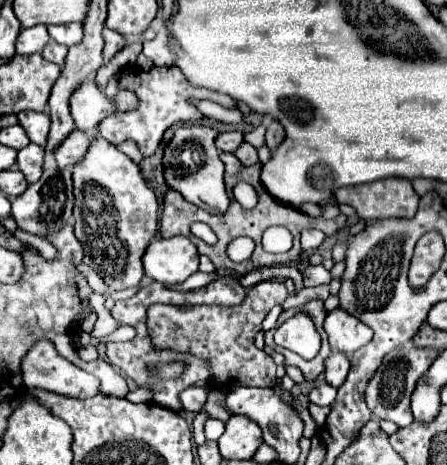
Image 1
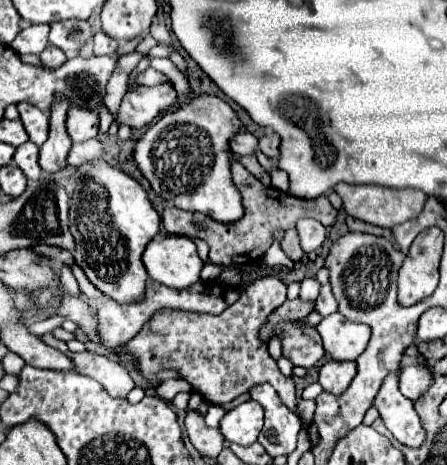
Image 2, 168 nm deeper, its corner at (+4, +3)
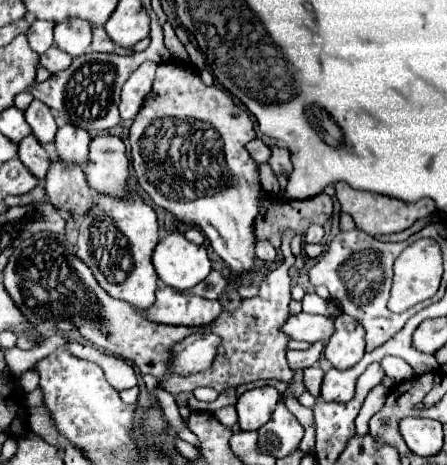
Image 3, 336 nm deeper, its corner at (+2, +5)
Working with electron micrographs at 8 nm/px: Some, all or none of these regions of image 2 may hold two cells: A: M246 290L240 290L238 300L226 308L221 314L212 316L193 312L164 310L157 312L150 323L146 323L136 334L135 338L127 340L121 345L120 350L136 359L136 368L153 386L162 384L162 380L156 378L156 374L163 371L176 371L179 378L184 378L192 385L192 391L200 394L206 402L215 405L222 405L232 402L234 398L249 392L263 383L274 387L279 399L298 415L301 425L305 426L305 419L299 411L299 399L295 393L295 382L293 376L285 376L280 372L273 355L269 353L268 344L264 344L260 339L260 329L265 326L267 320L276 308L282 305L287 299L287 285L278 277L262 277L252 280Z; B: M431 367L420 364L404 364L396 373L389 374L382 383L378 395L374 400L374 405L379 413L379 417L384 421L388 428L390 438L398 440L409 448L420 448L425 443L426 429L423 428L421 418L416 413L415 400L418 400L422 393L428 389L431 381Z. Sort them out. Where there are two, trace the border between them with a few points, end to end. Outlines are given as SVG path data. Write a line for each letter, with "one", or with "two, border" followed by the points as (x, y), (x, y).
A: one
B: two, border (399, 371), (397, 375), (398, 388), (406, 397), (414, 401)

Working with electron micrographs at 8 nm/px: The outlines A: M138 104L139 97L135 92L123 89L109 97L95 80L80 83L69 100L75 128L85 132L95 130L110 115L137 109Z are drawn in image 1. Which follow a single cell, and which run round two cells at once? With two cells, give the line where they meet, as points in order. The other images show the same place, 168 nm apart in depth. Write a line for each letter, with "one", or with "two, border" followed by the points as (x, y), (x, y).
A: one

